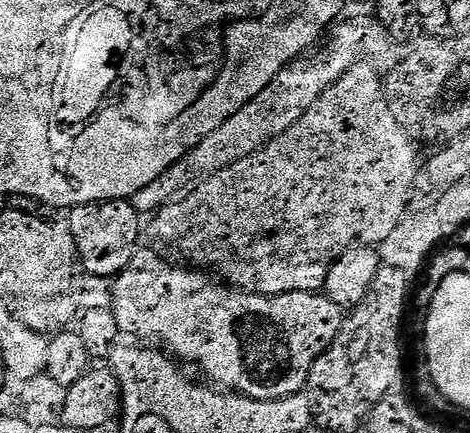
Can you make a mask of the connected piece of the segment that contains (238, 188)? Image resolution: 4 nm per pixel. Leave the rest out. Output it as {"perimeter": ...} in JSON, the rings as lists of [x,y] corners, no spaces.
{"perimeter":[[[355,64],[345,74],[341,74],[341,78],[337,78],[337,82],[333,82],[333,86],[329,86],[329,90],[325,90],[325,94],[321,94],[321,98],[317,98],[313,106],[309,106],[307,113],[298,122],[289,126],[285,134],[270,140],[260,152],[253,153],[249,158],[241,158],[241,162],[233,162],[233,166],[213,173],[202,182],[196,183],[182,198],[160,208],[154,217],[156,238],[164,240],[169,247],[176,248],[192,265],[214,270],[231,287],[238,288],[241,292],[256,292],[262,296],[319,292],[326,285],[329,270],[341,258],[341,254],[345,254],[350,248],[383,246],[387,239],[391,240],[397,231],[399,215],[409,209],[411,191],[418,176],[420,162],[419,154],[413,154],[411,145],[407,143],[406,132],[401,123],[393,118],[393,110],[387,101],[384,77],[379,77],[378,70],[372,64]]]}

